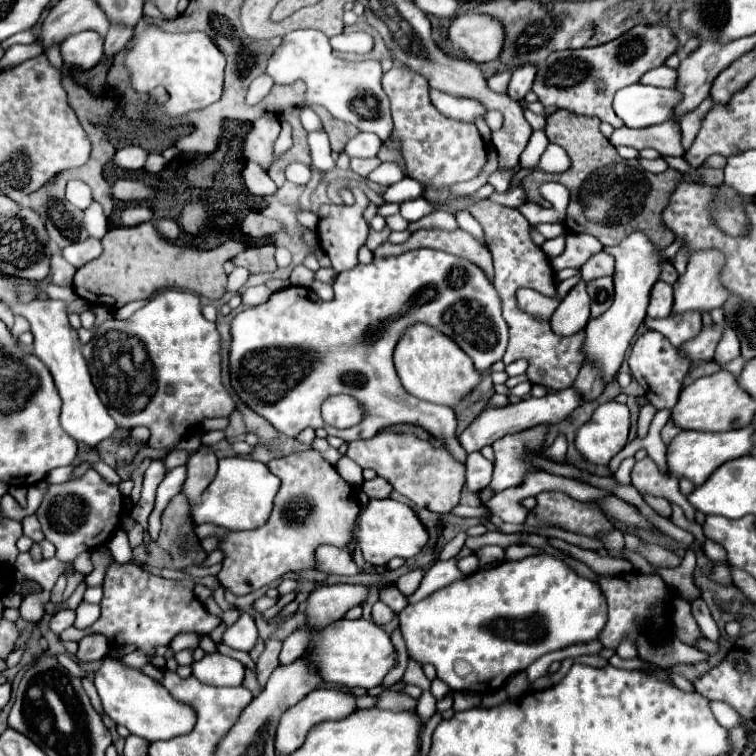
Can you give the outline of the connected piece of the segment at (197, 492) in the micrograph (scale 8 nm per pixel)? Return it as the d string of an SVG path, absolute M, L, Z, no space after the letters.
M199 449L187 461L187 479L183 483L181 493L187 497L189 507L195 507L201 499L205 487L213 481L217 471L217 457L211 449Z

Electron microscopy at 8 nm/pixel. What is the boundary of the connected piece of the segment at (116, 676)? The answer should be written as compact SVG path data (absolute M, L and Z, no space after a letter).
M115 657L103 659L103 665L95 673L95 687L101 697L103 711L117 725L125 725L133 735L139 735L151 743L187 735L197 723L197 713L193 707L177 701L159 681L143 675L137 669L121 665Z

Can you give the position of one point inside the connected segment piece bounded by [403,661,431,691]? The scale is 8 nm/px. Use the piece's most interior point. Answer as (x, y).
(414, 675)

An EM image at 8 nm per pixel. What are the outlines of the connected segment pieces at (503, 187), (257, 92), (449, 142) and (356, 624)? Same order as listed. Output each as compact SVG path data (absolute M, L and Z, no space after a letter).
M517 165L513 169L500 170L497 169L492 173L488 179L488 182L495 188L498 193L504 193L510 186L512 177L521 169L520 165Z
M269 75L257 77L257 79L251 83L249 91L247 91L247 103L249 103L249 105L257 105L259 101L263 101L263 99L269 95L271 87L273 87L273 79L271 79Z
M393 67L387 71L383 75L383 89L391 101L391 115L395 121L391 135L399 137L403 145L403 159L409 177L421 181L427 187L425 197L441 205L445 199L451 199L449 187L453 183L473 179L485 167L487 151L483 137L475 125L457 123L441 115L429 99L427 79L411 69Z
M339 619L327 627L311 629L311 637L309 637L309 645L305 647L303 661L313 673L317 673L321 679L329 683L371 689L381 685L385 673L393 667L395 651L389 635L373 621Z

